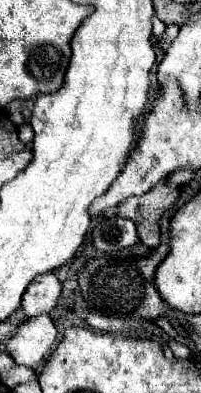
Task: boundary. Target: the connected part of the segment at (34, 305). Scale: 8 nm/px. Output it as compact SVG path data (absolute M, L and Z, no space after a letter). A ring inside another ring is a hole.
M55 273L39 275L27 287L27 293L23 295L23 301L21 301L21 309L27 317L49 313L57 305L59 295L61 295L61 283L55 277Z

